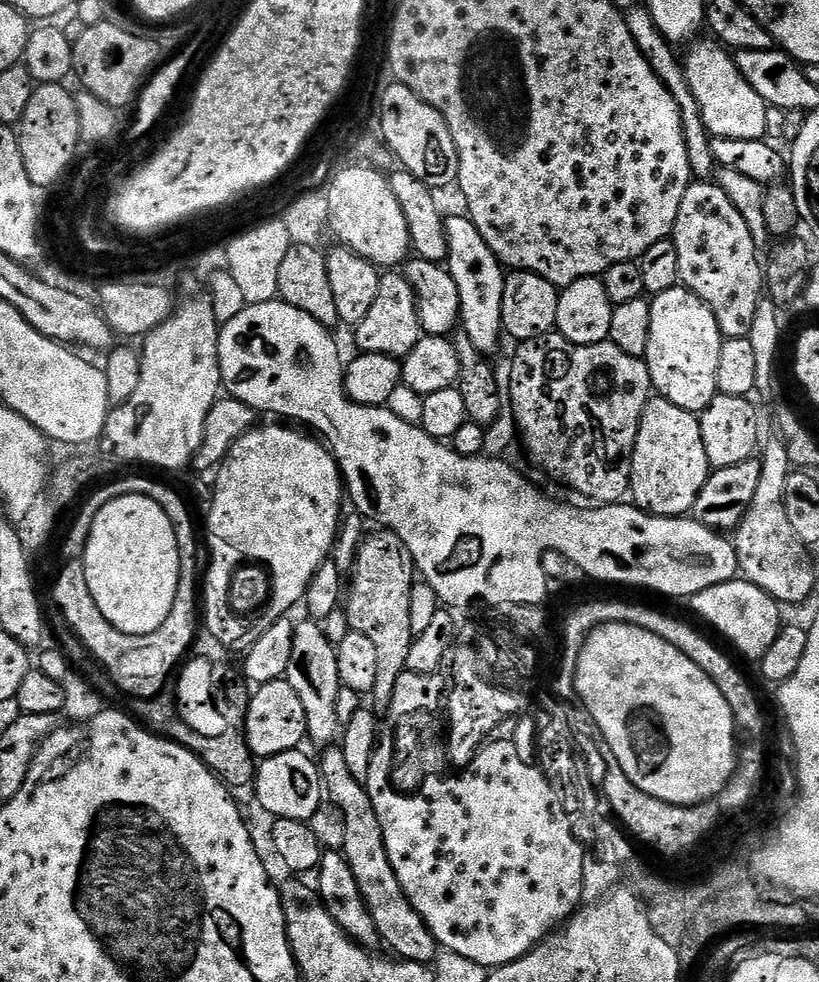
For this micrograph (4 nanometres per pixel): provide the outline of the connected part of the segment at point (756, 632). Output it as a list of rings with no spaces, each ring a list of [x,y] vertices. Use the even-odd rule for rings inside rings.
[[[743,578],[727,580],[710,586],[698,594],[694,594],[690,598],[690,604],[706,623],[713,624],[746,659],[752,660],[752,662],[758,662],[764,657],[766,650],[770,650],[770,646],[774,643],[774,638],[778,638],[782,627],[782,619],[780,620],[782,608],[778,601],[770,594],[766,594],[766,590],[754,586],[749,580]]]

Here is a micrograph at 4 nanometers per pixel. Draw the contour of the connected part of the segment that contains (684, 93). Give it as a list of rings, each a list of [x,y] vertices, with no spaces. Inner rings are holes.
[[[637,6],[627,9],[623,13],[623,18],[626,22],[626,30],[630,30],[630,38],[634,38],[634,46],[638,46],[638,50],[642,50],[646,62],[650,62],[650,70],[654,70],[654,74],[658,74],[658,78],[666,86],[666,90],[670,90],[674,102],[678,102],[680,113],[682,114],[684,137],[686,138],[686,158],[690,158],[690,170],[693,177],[711,177],[718,168],[712,153],[713,137],[704,124],[698,102],[686,82],[686,74],[684,73],[681,57],[679,55],[676,57],[677,49],[665,38],[662,30],[658,30],[658,26],[654,26],[654,18],[650,18],[650,10],[648,8]]]

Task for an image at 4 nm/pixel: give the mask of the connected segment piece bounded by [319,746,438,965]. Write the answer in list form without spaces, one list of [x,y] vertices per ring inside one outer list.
[[[330,746],[323,752],[319,765],[321,776],[325,779],[325,793],[331,803],[343,810],[346,821],[346,842],[342,850],[354,870],[381,941],[385,945],[388,943],[399,959],[431,965],[438,955],[436,936],[428,929],[418,910],[414,910],[410,898],[398,882],[398,874],[394,874],[394,866],[390,866],[386,842],[382,838],[382,822],[378,822],[367,787],[350,773],[341,747]]]

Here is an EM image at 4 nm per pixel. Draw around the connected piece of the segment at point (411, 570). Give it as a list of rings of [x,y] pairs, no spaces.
[[[376,530],[376,533],[365,535],[360,541],[360,549],[356,551],[356,561],[352,563],[350,579],[346,584],[346,611],[349,629],[358,634],[366,634],[374,645],[374,655],[378,658],[378,674],[374,674],[374,690],[370,700],[377,709],[391,709],[394,698],[394,686],[398,686],[398,678],[406,671],[406,658],[410,655],[410,646],[414,639],[412,628],[412,583],[418,580],[416,561],[412,559],[410,550],[406,550],[406,542],[398,538],[391,530]]]

